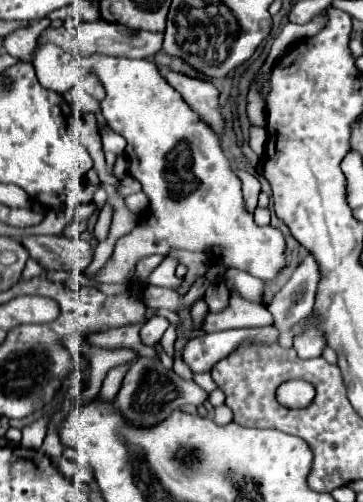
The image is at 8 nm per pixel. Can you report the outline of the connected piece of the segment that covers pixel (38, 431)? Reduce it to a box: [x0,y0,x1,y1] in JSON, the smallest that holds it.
[22,405,61,450]

